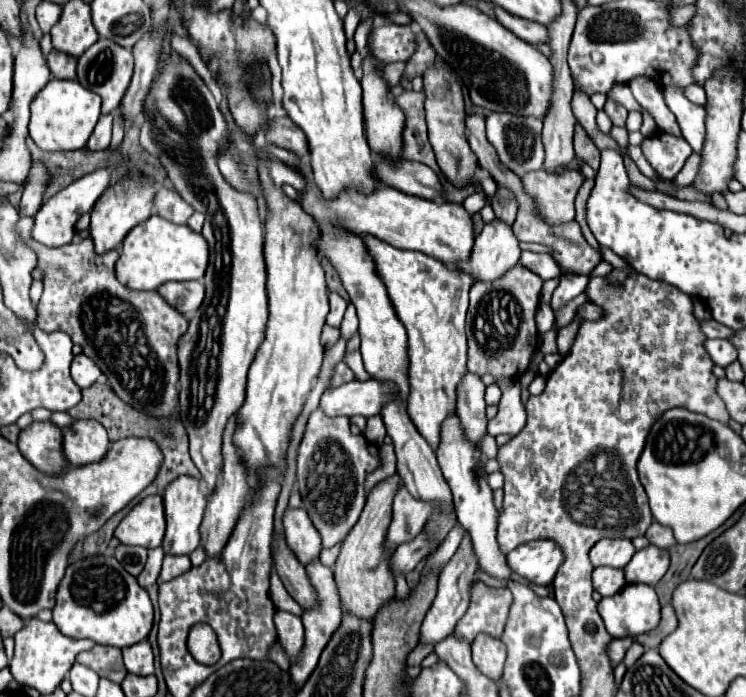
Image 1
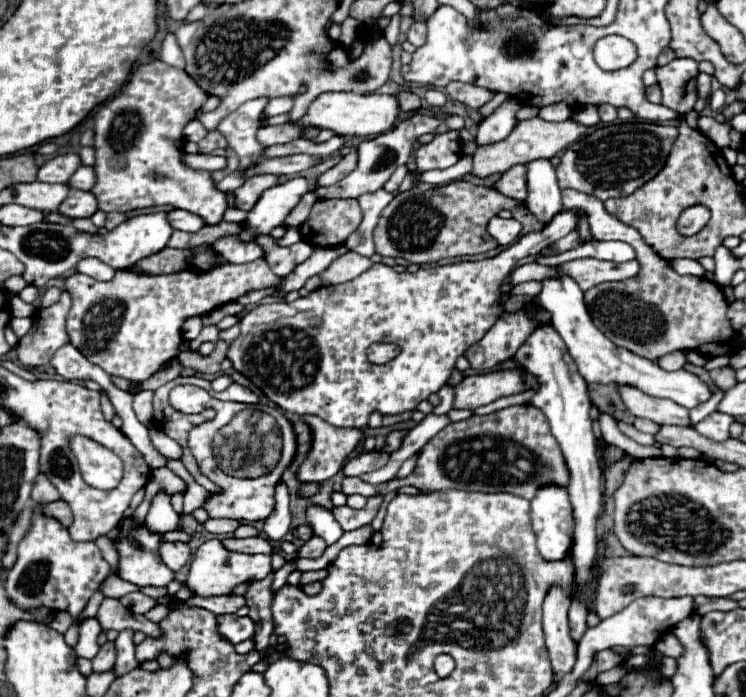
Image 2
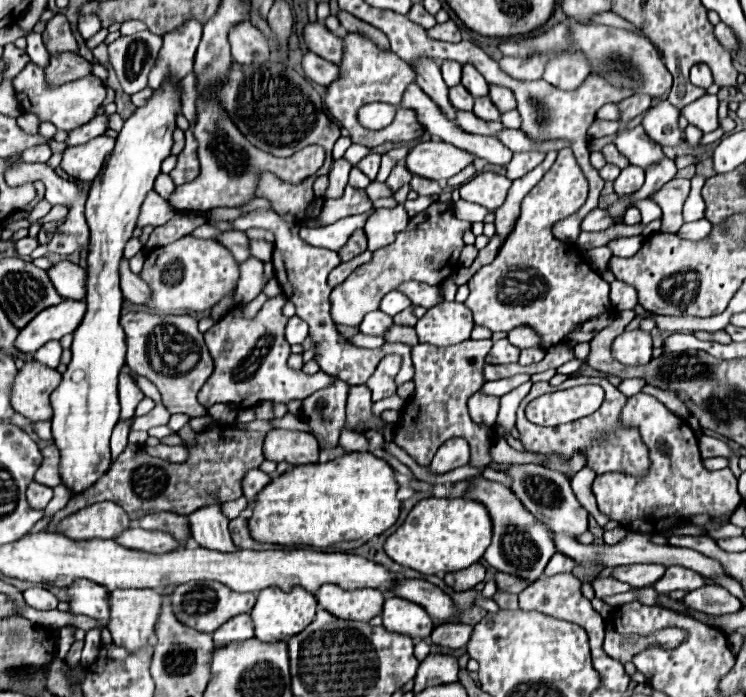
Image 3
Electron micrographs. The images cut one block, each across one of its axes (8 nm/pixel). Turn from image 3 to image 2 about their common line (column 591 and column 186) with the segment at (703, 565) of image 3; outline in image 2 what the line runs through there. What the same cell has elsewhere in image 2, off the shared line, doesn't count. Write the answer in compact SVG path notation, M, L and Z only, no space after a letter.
M164 542L160 544L160 558L170 570L180 570L190 560L190 546L184 542Z

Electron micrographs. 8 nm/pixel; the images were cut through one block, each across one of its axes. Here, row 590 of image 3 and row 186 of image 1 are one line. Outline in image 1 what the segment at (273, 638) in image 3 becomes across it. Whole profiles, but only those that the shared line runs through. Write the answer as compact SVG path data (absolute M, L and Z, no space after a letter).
M264 158L264 162L260 162L260 186L264 186L264 200L266 200L266 222L264 222L264 258L266 258L266 294L268 294L268 322L266 322L266 330L264 330L264 344L260 344L260 350L256 352L256 358L250 366L250 372L248 372L248 388L246 388L246 402L244 406L238 410L238 422L240 426L236 428L236 434L234 434L234 442L240 450L240 458L242 462L246 464L246 468L250 470L250 484L256 486L256 470L264 468L264 466L280 466L284 468L284 452L288 448L288 440L290 440L290 428L292 428L292 422L286 418L286 412L292 410L292 416L298 416L298 412L302 410L304 406L304 396L310 392L318 372L320 372L320 366L322 366L322 354L324 354L324 348L320 344L320 332L322 332L322 326L326 322L326 314L328 314L328 288L326 288L326 282L324 282L324 268L320 264L320 256L318 256L318 250L316 250L316 238L320 238L320 226L318 222L306 214L300 206L298 200L292 200L284 194L282 186L292 186L296 188L298 192L304 192L306 190L306 178L302 172L298 172L294 166L284 166L284 162L276 162L274 158Z

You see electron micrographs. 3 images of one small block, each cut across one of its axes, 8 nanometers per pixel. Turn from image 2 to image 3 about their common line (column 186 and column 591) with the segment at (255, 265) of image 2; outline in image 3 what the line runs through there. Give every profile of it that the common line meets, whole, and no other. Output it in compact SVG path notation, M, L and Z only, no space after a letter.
M562 148L554 166L524 198L516 228L504 240L494 262L482 266L468 282L470 296L464 304L472 310L476 326L486 326L492 332L510 332L526 324L536 330L542 338L542 348L548 350L560 344L578 324L612 312L608 298L610 284L584 262L576 246L552 236L552 226L578 212L586 198L588 182L572 150Z

